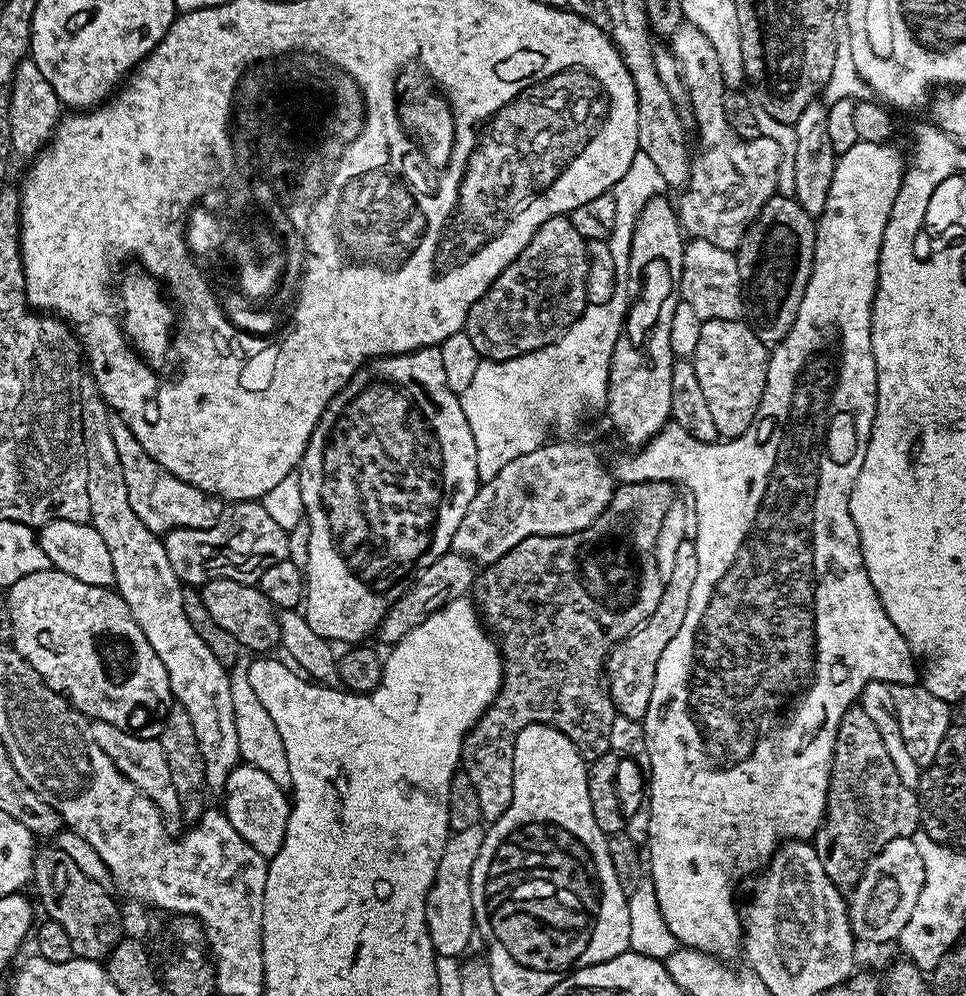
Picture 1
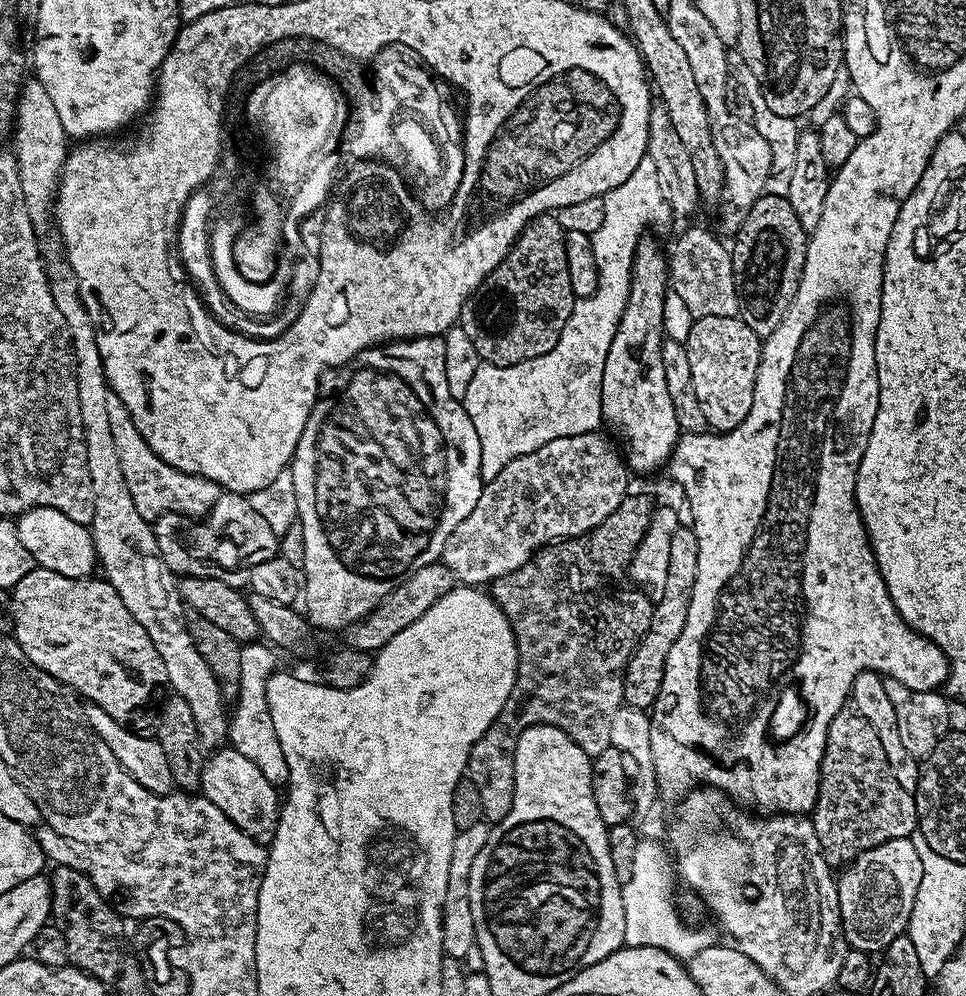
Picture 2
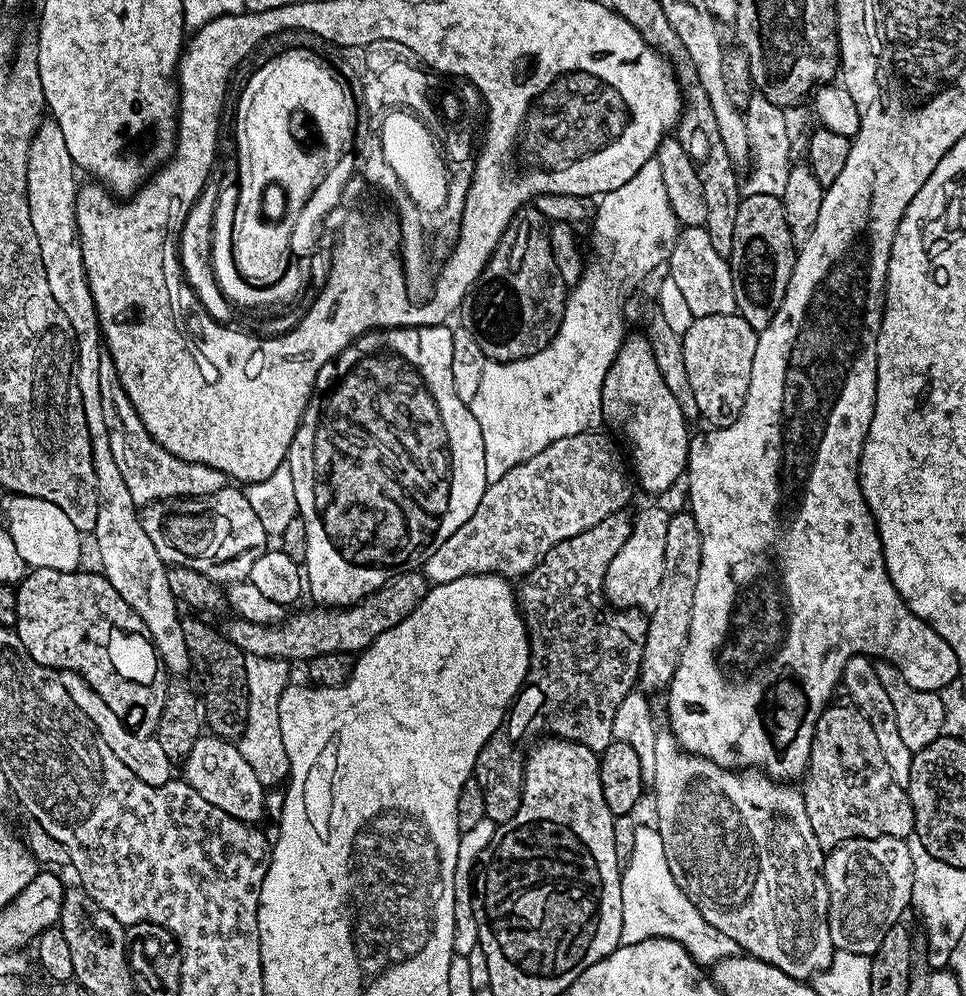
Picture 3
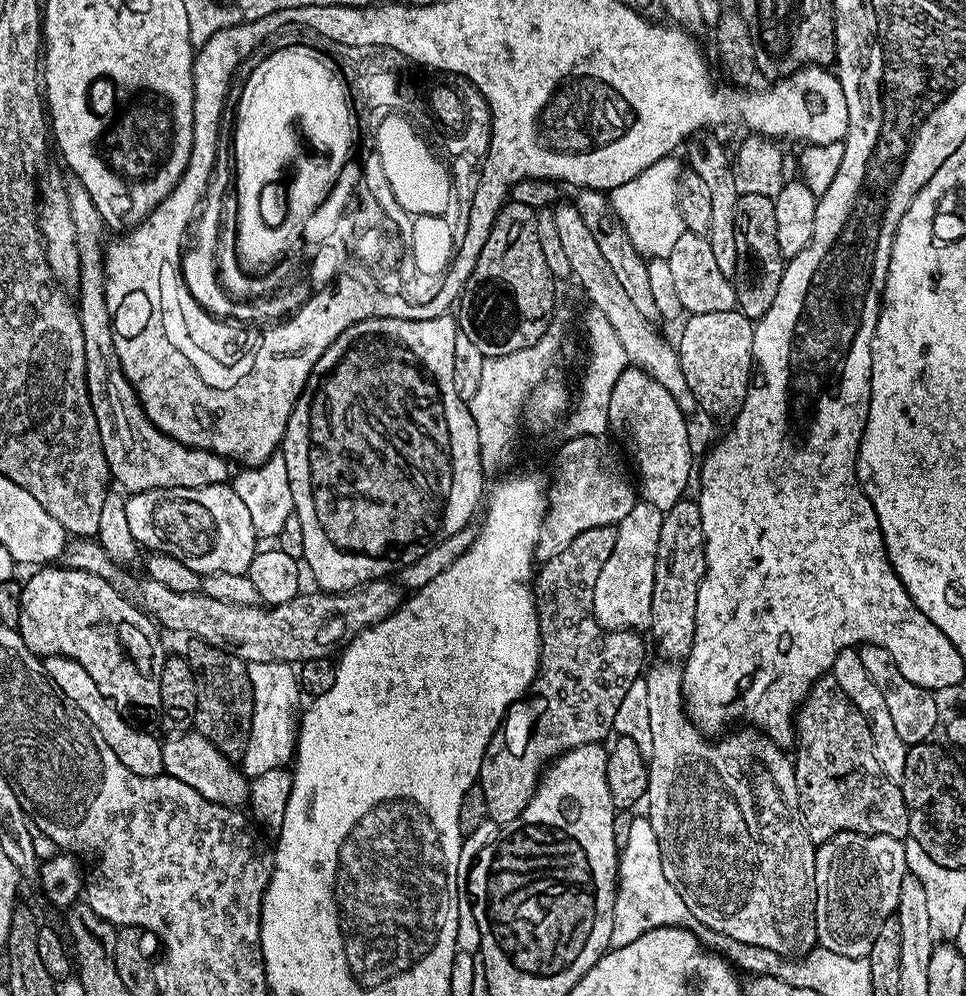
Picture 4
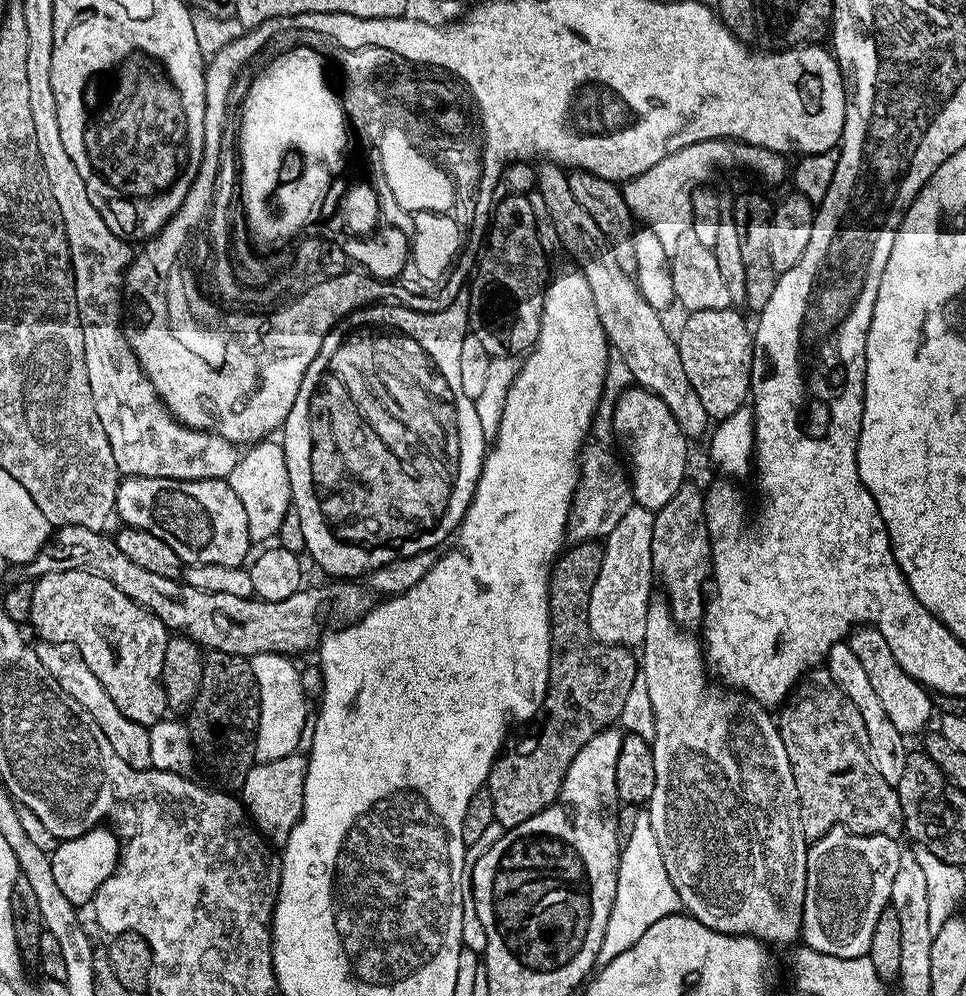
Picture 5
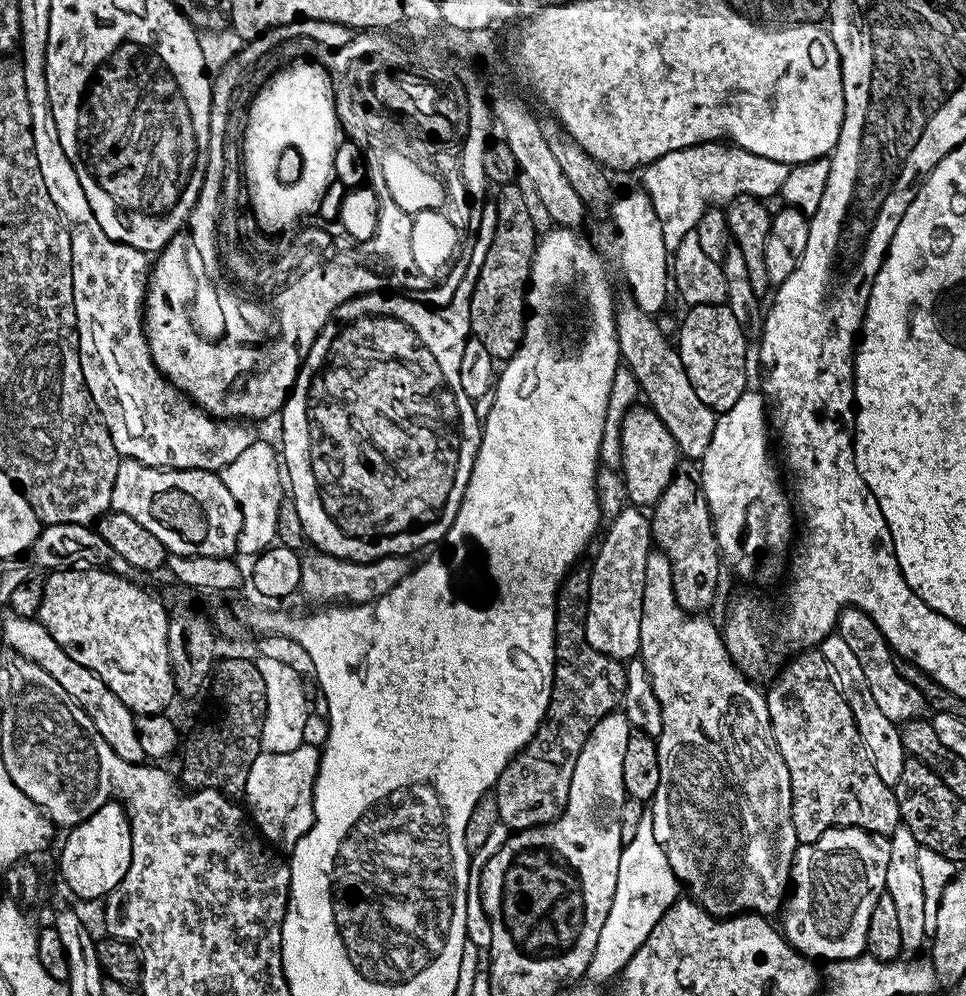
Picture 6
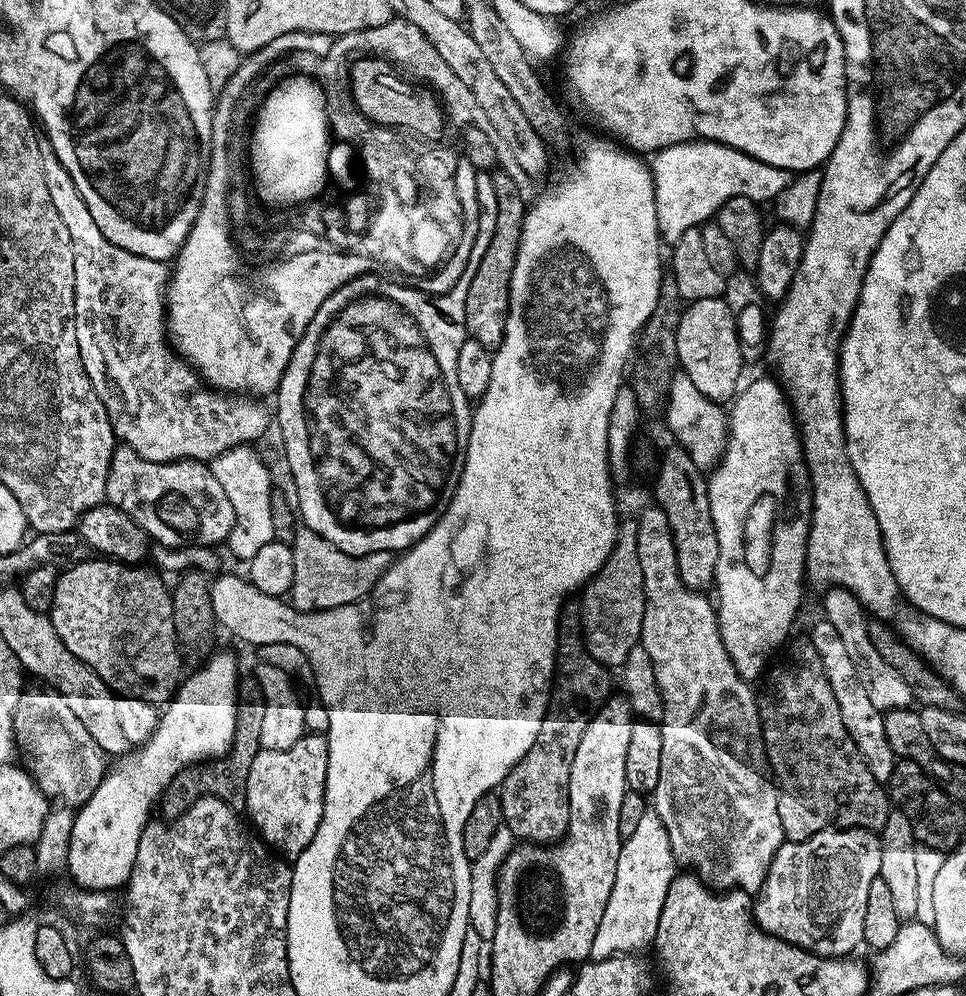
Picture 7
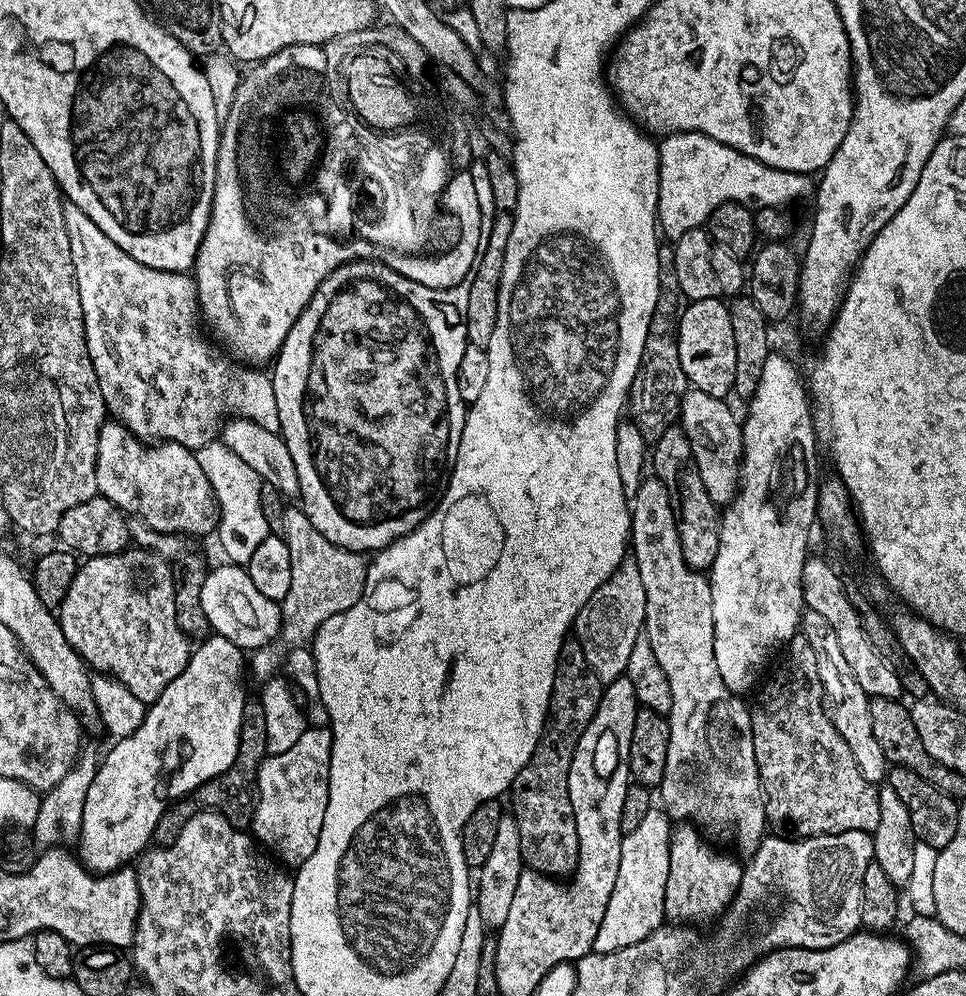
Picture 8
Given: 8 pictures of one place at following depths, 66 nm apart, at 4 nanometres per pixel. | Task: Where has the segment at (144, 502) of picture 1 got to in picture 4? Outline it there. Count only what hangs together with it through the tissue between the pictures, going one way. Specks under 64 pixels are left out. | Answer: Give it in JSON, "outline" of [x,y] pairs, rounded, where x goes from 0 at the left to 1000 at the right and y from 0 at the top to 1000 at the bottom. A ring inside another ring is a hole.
{"outline":[[[75,179],[69,182],[68,185],[70,191],[70,198],[72,199],[72,215],[77,219],[77,231],[79,232],[79,242],[81,243],[81,255],[83,256],[83,288],[81,290],[81,314],[83,317],[83,326],[87,332],[87,350],[89,351],[89,380],[91,382],[91,399],[95,405],[95,411],[97,412],[97,420],[101,424],[101,436],[106,440],[106,452],[110,456],[110,464],[112,465],[112,472],[117,483],[120,482],[129,490],[129,495],[136,496],[139,494],[150,494],[151,492],[159,492],[160,490],[208,490],[209,488],[222,488],[223,486],[235,486],[238,482],[238,474],[236,478],[236,469],[238,469],[237,463],[233,459],[222,456],[220,454],[214,454],[208,450],[198,450],[192,446],[186,446],[180,440],[176,440],[168,432],[164,432],[164,428],[159,428],[159,424],[155,424],[155,420],[149,415],[149,410],[145,407],[145,401],[141,398],[140,392],[137,390],[137,386],[130,380],[130,376],[126,371],[126,367],[122,363],[122,355],[118,351],[118,339],[116,338],[116,320],[114,315],[110,311],[110,299],[108,298],[108,253],[106,252],[106,245],[104,249],[102,241],[104,236],[110,233],[110,226],[108,221],[101,215],[101,211],[97,207],[97,203],[93,199],[93,195],[89,191],[89,187],[83,184],[82,181]]]}

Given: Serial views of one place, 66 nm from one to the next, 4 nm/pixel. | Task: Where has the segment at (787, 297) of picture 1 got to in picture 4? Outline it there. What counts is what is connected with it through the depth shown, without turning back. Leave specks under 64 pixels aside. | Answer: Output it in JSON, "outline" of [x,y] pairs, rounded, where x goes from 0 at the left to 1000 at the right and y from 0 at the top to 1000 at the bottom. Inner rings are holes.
{"outline":[[[766,195],[764,211],[760,211],[760,243],[764,250],[762,286],[762,309],[773,321],[784,322],[801,304],[814,259],[805,249],[805,235],[801,221],[802,200],[784,195]]]}

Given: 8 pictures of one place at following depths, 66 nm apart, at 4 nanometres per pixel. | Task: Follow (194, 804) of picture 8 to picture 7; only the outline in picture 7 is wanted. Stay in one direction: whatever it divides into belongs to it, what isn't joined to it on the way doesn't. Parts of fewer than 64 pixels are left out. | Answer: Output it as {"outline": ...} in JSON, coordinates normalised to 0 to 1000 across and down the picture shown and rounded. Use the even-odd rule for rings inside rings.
{"outline":[[[264,681],[249,682],[246,688],[244,732],[240,742],[240,752],[226,763],[212,765],[184,776],[174,786],[169,799],[164,804],[164,815],[171,819],[167,819],[171,824],[177,825],[184,822],[186,818],[194,815],[202,803],[208,803],[210,799],[225,799],[227,803],[233,803],[239,811],[245,813],[254,810],[259,767],[270,752],[271,720],[274,718],[273,695],[269,691],[268,683]]]}

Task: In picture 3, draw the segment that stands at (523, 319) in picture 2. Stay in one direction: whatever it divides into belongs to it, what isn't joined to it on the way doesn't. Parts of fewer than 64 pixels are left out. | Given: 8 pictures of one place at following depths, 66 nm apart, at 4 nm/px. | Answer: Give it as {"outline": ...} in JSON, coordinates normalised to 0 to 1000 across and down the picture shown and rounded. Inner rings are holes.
{"outline":[[[553,207],[537,209],[534,218],[524,227],[518,246],[511,250],[499,275],[482,294],[475,310],[478,328],[491,335],[491,343],[499,347],[499,355],[506,362],[529,362],[557,355],[575,339],[583,321],[589,290],[575,266],[573,251],[568,241],[569,222]]]}

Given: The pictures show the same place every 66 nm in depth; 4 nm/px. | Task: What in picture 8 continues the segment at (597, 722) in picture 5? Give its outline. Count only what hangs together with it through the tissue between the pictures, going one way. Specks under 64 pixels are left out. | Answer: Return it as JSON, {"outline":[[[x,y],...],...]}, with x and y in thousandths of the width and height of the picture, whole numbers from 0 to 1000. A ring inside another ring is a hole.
{"outline":[[[595,641],[585,642],[578,657],[576,680],[569,689],[563,736],[559,738],[553,757],[545,769],[540,769],[528,792],[528,815],[536,825],[543,868],[550,874],[561,876],[564,880],[588,882],[596,874],[600,858],[598,833],[588,792],[590,765],[607,729],[619,713],[622,694],[622,685],[611,673],[600,646]]]}

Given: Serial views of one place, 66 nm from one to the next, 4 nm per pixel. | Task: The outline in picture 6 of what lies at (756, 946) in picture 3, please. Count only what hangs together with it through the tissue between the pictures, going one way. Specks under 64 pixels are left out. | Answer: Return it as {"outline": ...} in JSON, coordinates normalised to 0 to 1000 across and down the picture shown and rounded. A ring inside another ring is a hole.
{"outline":[[[682,552],[671,555],[669,560],[669,584],[665,592],[665,637],[663,638],[661,662],[667,664],[673,677],[673,685],[677,689],[677,697],[681,697],[681,705],[685,709],[685,737],[678,740],[681,753],[681,793],[673,804],[673,818],[677,829],[677,841],[685,849],[701,884],[710,893],[711,899],[728,910],[739,922],[764,920],[773,915],[784,917],[792,922],[798,916],[806,917],[814,904],[818,892],[820,861],[824,857],[826,844],[822,825],[820,824],[820,786],[818,773],[810,761],[810,753],[801,745],[801,733],[797,725],[795,700],[790,694],[782,691],[780,684],[772,681],[771,676],[762,670],[758,658],[752,653],[746,632],[729,616],[712,614],[698,598],[698,584],[694,576],[694,560]]]}

